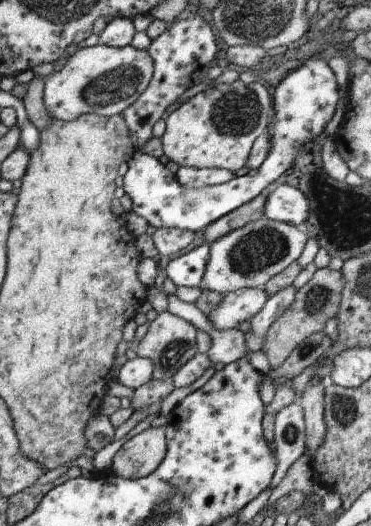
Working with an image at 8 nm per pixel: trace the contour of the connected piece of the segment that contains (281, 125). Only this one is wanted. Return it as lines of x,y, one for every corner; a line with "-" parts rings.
310,58
275,82
271,97
272,113
267,123
271,145
258,168
250,169
244,175
219,185
185,189
178,184
174,174
166,169
162,159
135,151
127,160
127,171
123,176
123,191
131,200
131,211
156,229
172,227
195,233
251,201
265,187
278,181
279,176
292,166
295,155
307,143
312,143
323,134
338,102
338,84
326,61

